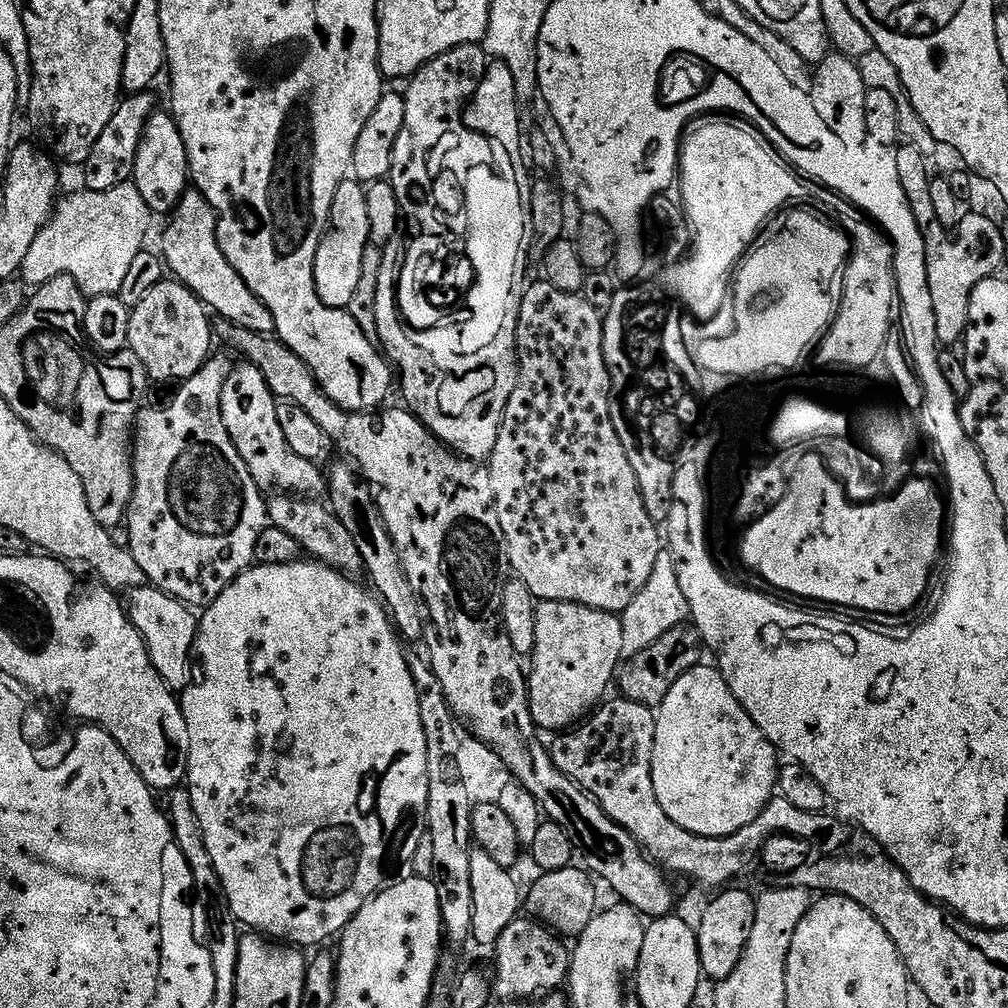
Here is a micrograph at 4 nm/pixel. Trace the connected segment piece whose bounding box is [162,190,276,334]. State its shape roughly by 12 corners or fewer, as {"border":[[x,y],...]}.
{"border":[[185,192],[164,232],[167,271],[219,319],[276,323],[216,237],[216,212]]}

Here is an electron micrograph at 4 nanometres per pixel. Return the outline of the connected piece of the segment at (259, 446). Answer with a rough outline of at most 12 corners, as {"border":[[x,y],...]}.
{"border":[[240,362],[222,422],[257,487],[319,497],[321,465],[290,450],[266,378]]}

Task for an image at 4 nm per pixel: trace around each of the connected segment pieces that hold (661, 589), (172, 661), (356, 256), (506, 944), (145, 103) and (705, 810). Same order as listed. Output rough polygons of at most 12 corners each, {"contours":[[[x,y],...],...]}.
{"contours":[[[662,550],[622,613],[631,658],[689,619],[676,557]],[[145,586],[126,611],[169,688],[193,683],[198,616]],[[346,178],[318,246],[325,309],[347,309],[371,222],[365,185]],[[532,918],[496,939],[497,1001],[565,987],[569,945]],[[151,91],[121,99],[82,166],[87,191],[131,181],[158,108]],[[715,666],[656,712],[654,794],[729,836],[778,788],[778,753]]]}

